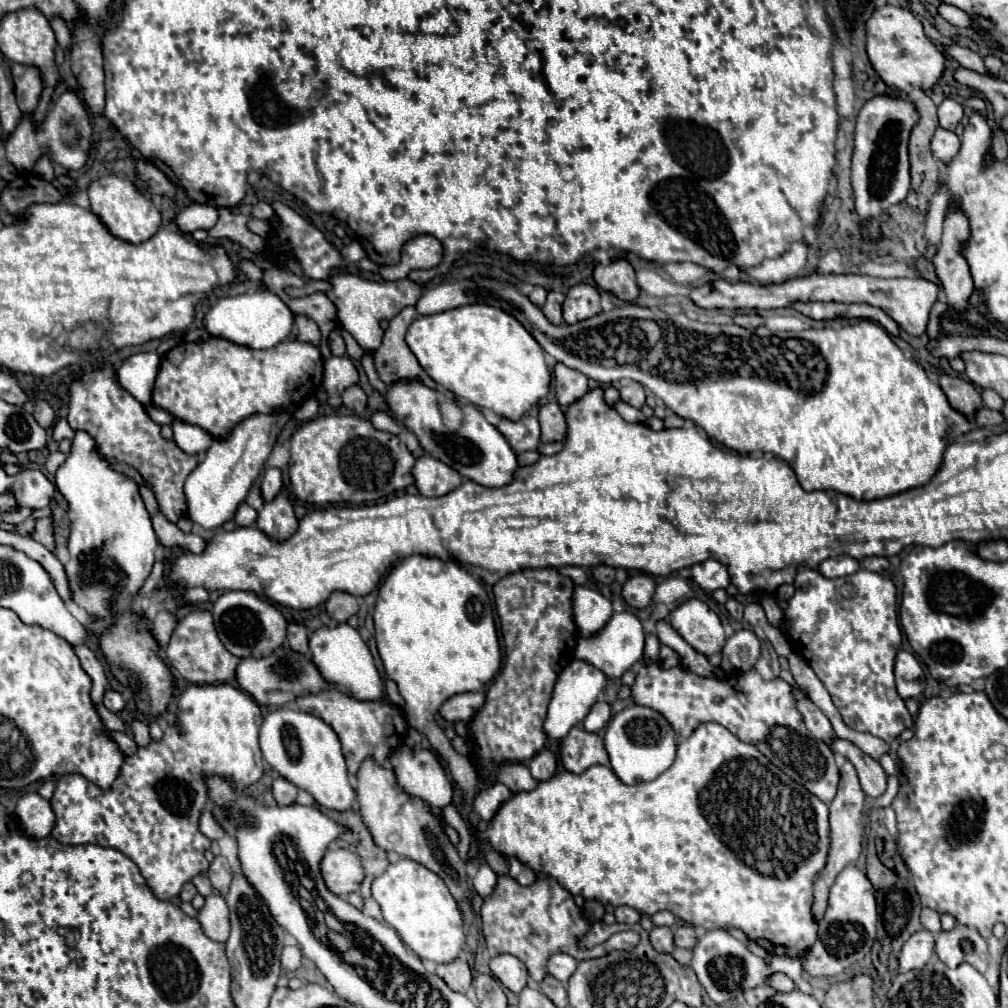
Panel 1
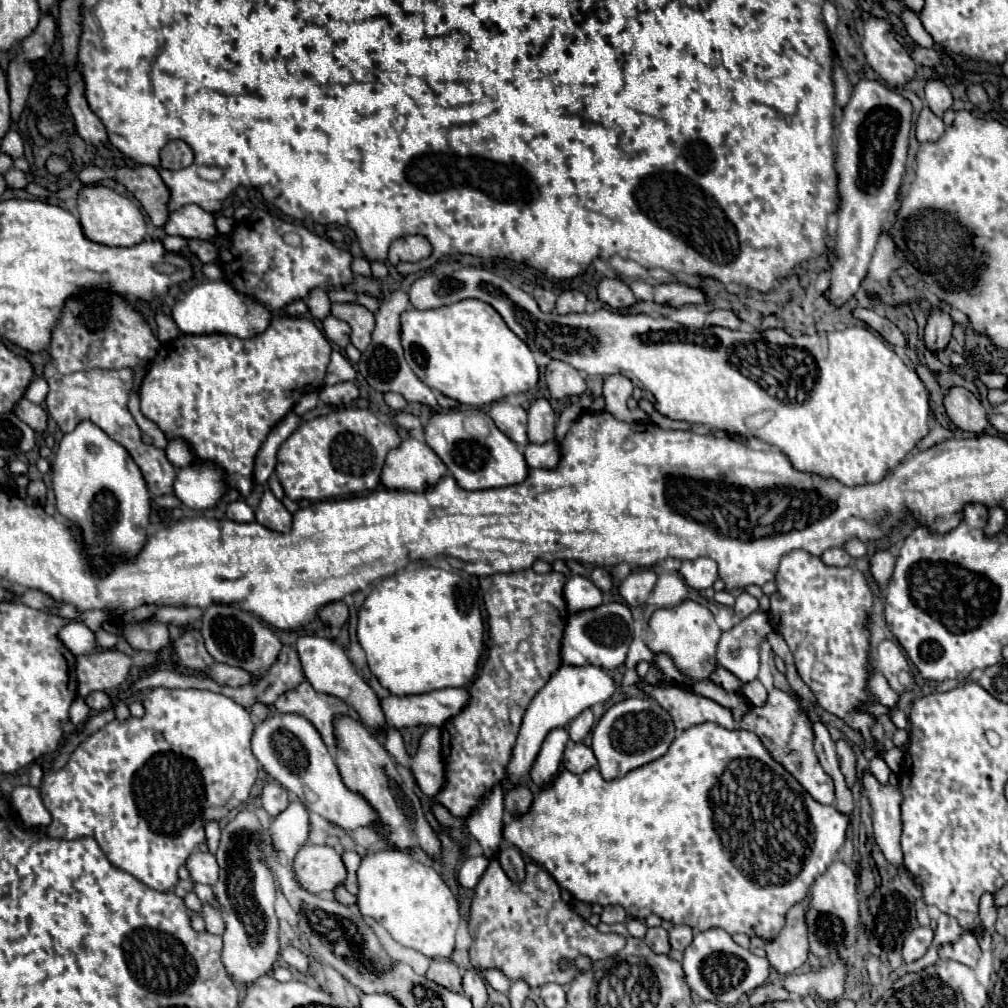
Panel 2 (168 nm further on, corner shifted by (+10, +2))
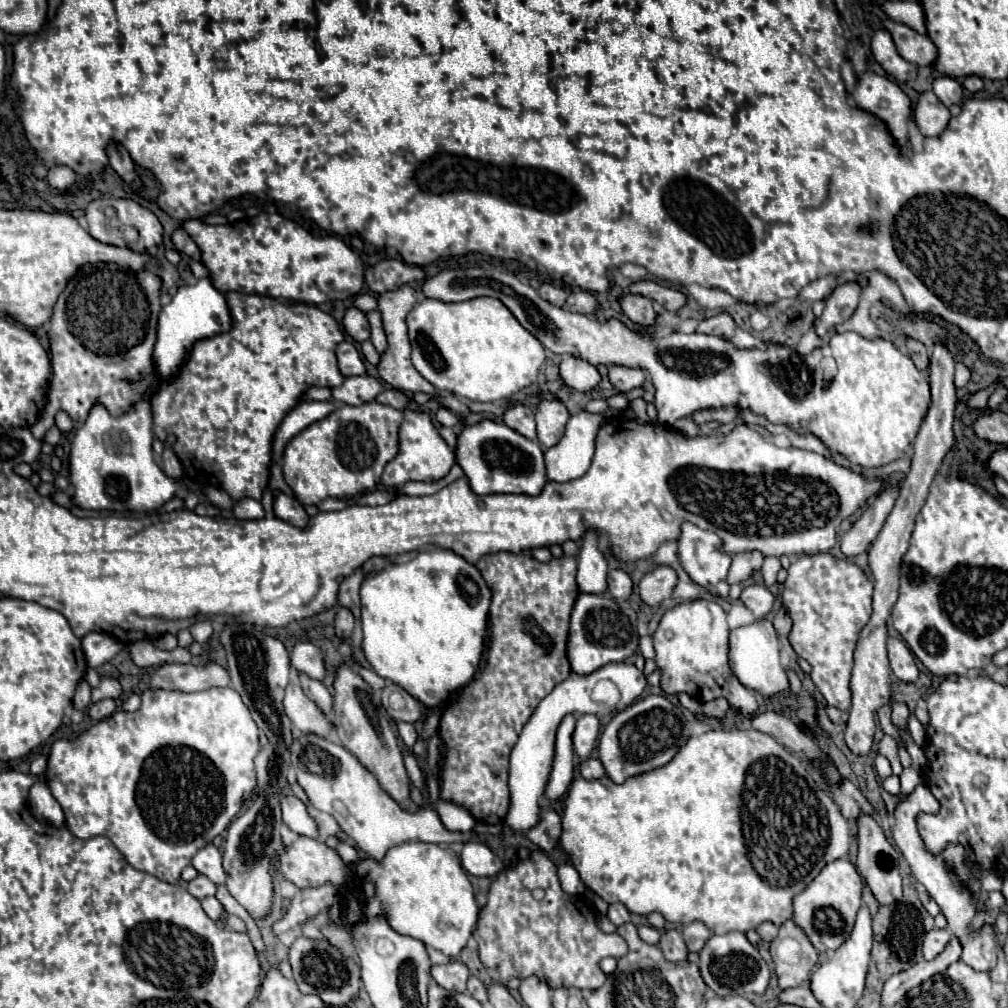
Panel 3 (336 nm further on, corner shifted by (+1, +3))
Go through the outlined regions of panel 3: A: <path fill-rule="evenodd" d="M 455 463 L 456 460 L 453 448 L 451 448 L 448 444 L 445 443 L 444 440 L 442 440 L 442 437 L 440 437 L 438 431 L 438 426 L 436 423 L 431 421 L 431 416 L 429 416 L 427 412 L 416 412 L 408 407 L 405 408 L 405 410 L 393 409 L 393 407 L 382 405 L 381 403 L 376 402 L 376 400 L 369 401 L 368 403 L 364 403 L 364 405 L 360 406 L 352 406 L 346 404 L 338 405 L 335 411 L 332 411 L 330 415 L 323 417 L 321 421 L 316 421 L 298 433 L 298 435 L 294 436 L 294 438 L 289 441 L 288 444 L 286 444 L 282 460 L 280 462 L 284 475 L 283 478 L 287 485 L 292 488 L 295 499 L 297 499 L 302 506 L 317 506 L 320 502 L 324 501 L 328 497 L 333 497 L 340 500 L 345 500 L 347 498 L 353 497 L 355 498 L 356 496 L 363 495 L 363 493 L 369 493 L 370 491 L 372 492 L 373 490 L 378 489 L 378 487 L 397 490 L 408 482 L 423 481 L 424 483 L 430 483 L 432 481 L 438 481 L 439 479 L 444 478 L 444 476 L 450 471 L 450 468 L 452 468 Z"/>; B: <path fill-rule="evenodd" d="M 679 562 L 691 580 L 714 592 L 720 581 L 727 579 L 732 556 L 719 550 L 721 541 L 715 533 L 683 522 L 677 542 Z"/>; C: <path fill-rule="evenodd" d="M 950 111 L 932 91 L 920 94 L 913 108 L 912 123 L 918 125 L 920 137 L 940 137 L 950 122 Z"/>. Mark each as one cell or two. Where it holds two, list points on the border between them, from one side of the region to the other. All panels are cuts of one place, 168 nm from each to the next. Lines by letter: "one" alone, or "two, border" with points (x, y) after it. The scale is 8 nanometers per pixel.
A: two, border (403, 410), (402, 421), (398, 429), (399, 446), (395, 455), (383, 468), (380, 486)
B: one
C: one

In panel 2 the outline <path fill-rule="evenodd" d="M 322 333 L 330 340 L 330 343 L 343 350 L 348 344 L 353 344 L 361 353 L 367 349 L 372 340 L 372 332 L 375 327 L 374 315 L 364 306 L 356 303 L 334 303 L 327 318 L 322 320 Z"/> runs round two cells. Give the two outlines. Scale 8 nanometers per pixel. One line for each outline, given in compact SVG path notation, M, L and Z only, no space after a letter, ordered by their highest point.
M334 303L330 313L349 324L352 331L350 344L363 353L372 340L375 327L374 315L366 307L356 303Z
M331 313L322 322L322 333L330 340L330 343L341 350L346 348L350 343L350 334L352 334L349 324Z

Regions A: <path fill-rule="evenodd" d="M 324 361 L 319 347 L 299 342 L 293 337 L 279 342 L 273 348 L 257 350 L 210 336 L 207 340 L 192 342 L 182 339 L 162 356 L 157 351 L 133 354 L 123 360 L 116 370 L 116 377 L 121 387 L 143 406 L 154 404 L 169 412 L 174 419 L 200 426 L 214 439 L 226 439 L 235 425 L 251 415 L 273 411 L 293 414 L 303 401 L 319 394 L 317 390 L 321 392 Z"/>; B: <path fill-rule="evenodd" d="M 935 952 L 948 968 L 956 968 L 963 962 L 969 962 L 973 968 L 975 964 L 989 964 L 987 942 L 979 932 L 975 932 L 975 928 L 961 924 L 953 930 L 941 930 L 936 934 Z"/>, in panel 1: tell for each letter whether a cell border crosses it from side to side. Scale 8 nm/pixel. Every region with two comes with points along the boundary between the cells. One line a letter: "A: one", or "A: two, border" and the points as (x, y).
A: two, border (161, 356), (159, 358), (158, 372), (152, 387), (152, 403)
B: one

